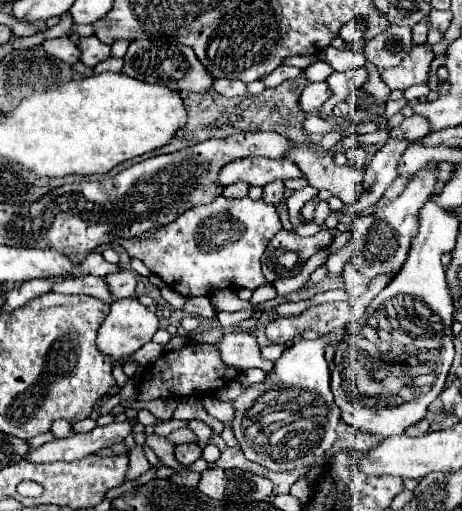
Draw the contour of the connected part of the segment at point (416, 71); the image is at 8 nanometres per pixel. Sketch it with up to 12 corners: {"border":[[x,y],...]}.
{"border":[[413,45],[401,65],[381,71],[391,89],[429,79],[435,53]]}

